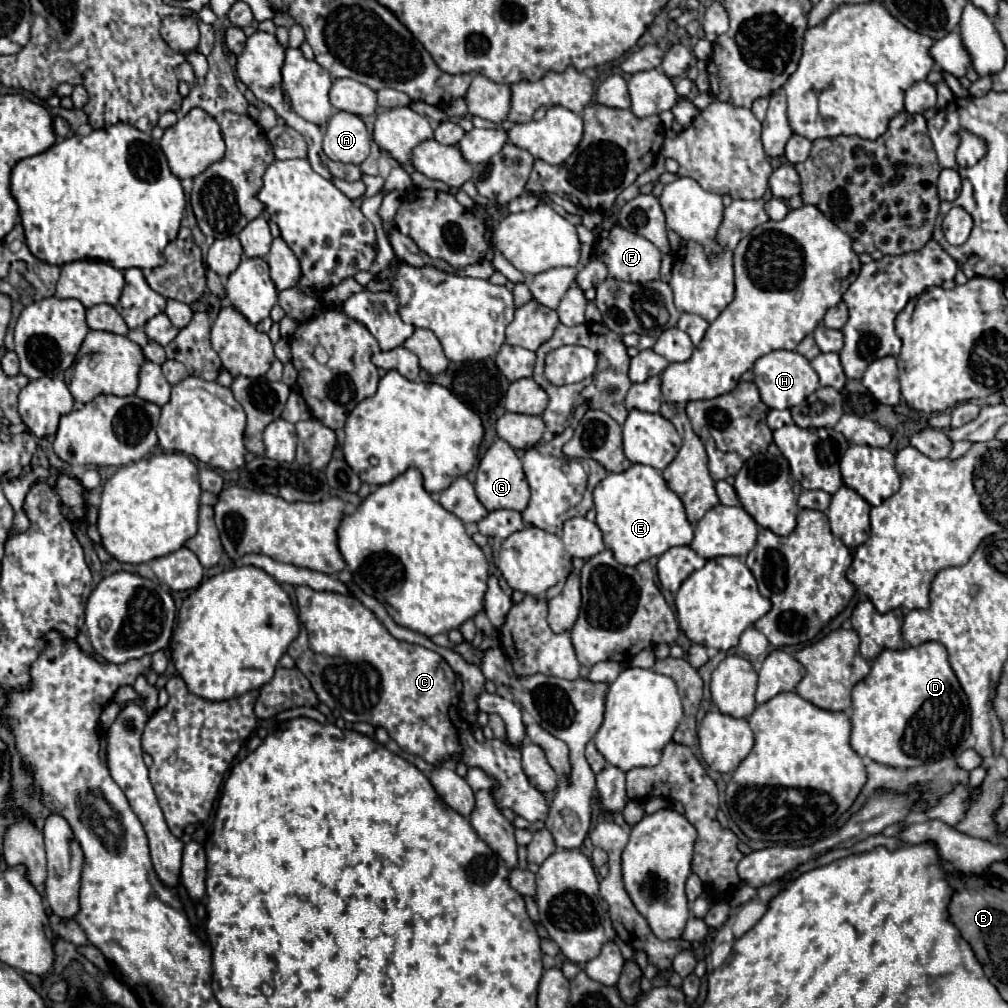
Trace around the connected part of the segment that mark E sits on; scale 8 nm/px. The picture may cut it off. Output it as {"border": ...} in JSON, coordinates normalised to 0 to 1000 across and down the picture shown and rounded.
{"border":[[[626,461],[618,469],[604,469],[588,485],[588,495],[598,537],[608,545],[616,561],[628,563],[640,555],[654,553],[666,543],[684,541],[688,537],[688,523],[674,491],[664,483],[656,467],[644,461]]]}

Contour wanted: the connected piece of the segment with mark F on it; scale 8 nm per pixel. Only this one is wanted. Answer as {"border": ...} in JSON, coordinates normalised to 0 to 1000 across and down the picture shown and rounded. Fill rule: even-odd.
{"border":[[[610,223],[604,231],[604,235],[596,237],[594,241],[590,241],[588,245],[590,249],[590,255],[596,257],[602,267],[604,267],[604,273],[608,277],[614,277],[614,279],[628,279],[628,281],[642,281],[642,279],[650,279],[654,277],[654,263],[656,263],[656,249],[640,239],[636,233],[630,233],[630,231],[624,231],[622,227],[616,227],[614,223]]]}

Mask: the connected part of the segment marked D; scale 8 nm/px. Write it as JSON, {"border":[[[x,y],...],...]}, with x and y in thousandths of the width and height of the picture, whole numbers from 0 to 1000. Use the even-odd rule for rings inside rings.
{"border":[[[920,636],[910,642],[898,642],[894,646],[878,644],[864,658],[862,670],[852,676],[846,686],[846,709],[844,709],[844,741],[854,749],[870,757],[900,763],[916,757],[943,751],[955,733],[955,723],[961,713],[961,697],[939,654],[939,644],[930,636]]]}

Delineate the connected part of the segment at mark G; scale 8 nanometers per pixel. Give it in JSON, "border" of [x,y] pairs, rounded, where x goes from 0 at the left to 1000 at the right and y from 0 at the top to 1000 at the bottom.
{"border":[[[491,436],[491,439],[483,445],[481,453],[475,459],[473,465],[473,477],[471,477],[471,487],[475,497],[483,507],[493,507],[493,505],[509,505],[509,507],[519,507],[525,499],[525,481],[517,463],[517,455],[511,451],[509,443],[499,438]]]}

